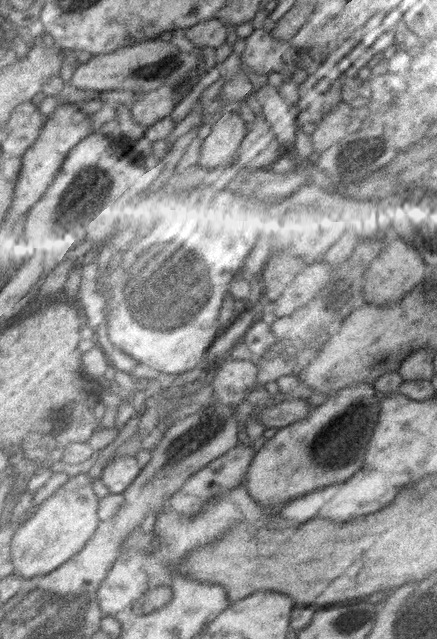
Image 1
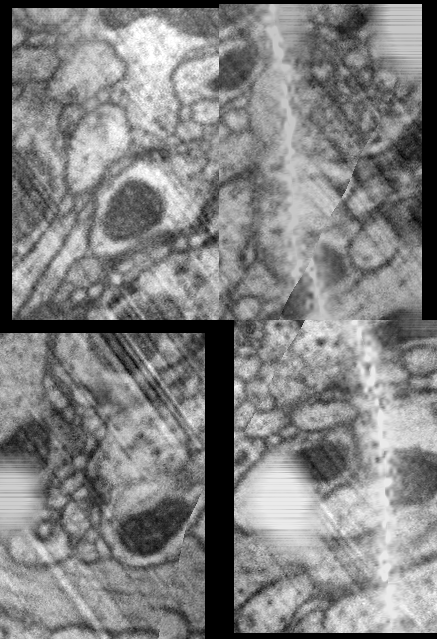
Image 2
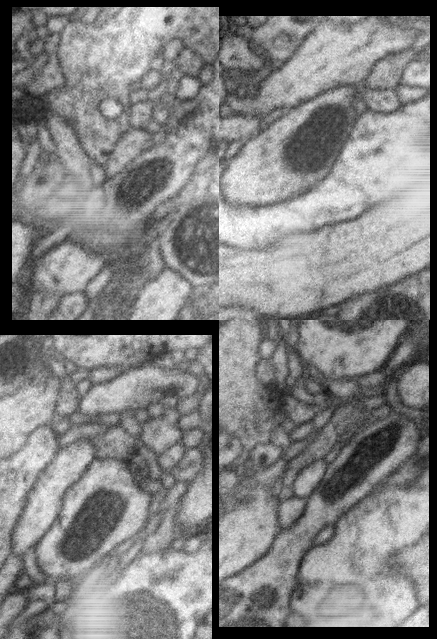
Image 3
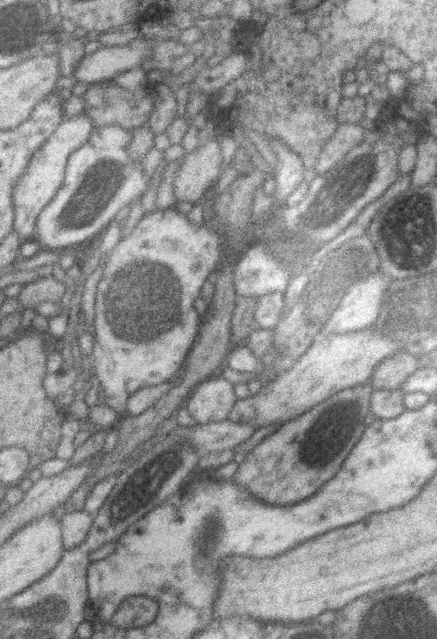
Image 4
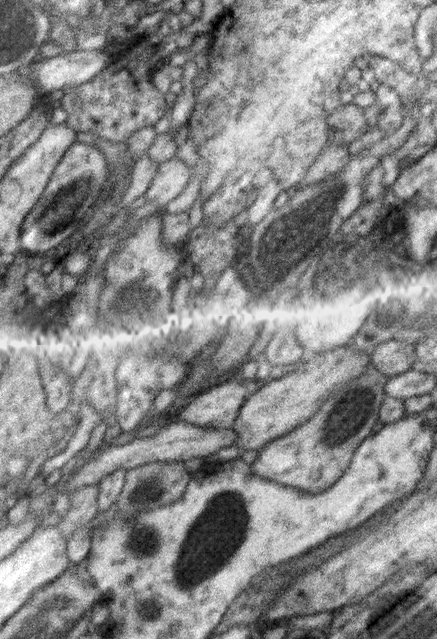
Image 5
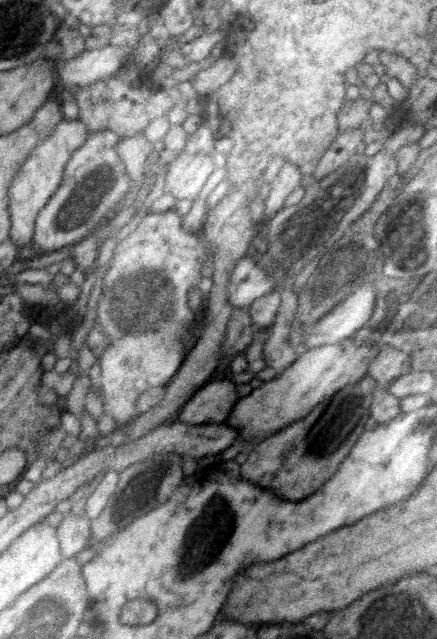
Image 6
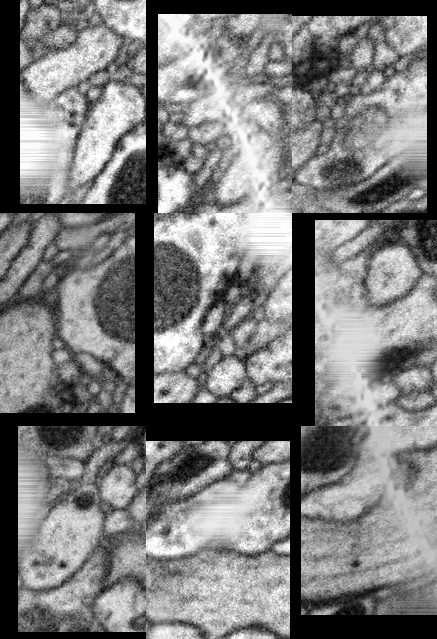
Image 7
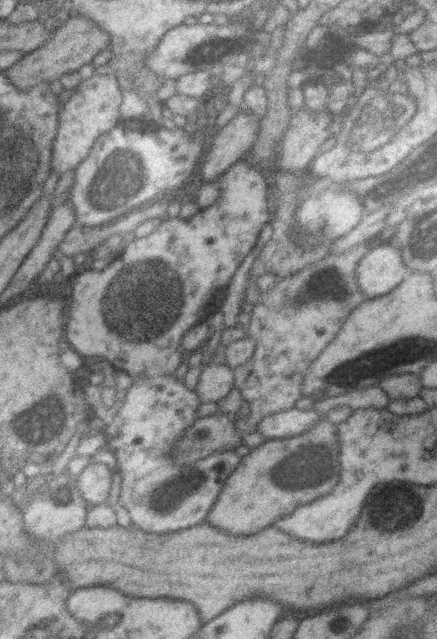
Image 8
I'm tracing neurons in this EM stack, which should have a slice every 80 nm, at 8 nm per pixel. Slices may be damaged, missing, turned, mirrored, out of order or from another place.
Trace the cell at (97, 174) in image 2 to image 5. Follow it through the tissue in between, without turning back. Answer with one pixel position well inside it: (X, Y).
(26, 179)

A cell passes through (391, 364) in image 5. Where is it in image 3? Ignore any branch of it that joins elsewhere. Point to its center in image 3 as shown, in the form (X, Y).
(385, 74)

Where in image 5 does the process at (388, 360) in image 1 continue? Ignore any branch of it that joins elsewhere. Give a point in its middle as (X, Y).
(280, 405)

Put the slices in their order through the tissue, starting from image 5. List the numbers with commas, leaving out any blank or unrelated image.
5, 6, 4, 3, 1, 7, 8, 2

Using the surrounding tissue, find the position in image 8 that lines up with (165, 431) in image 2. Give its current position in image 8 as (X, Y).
(183, 395)

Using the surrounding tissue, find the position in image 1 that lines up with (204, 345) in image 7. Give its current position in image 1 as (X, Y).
(214, 344)

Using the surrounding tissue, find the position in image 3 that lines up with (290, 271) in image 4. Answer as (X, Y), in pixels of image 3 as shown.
(83, 277)

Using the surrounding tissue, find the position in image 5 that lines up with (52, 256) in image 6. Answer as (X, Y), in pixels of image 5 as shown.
(43, 258)

